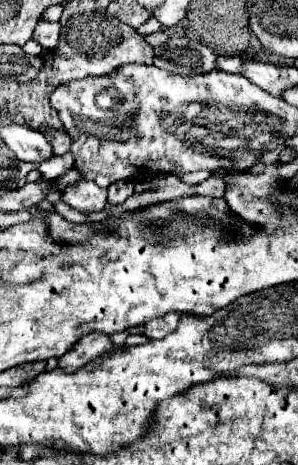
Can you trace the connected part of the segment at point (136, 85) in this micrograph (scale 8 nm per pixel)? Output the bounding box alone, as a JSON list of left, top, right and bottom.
[51,64,281,188]

